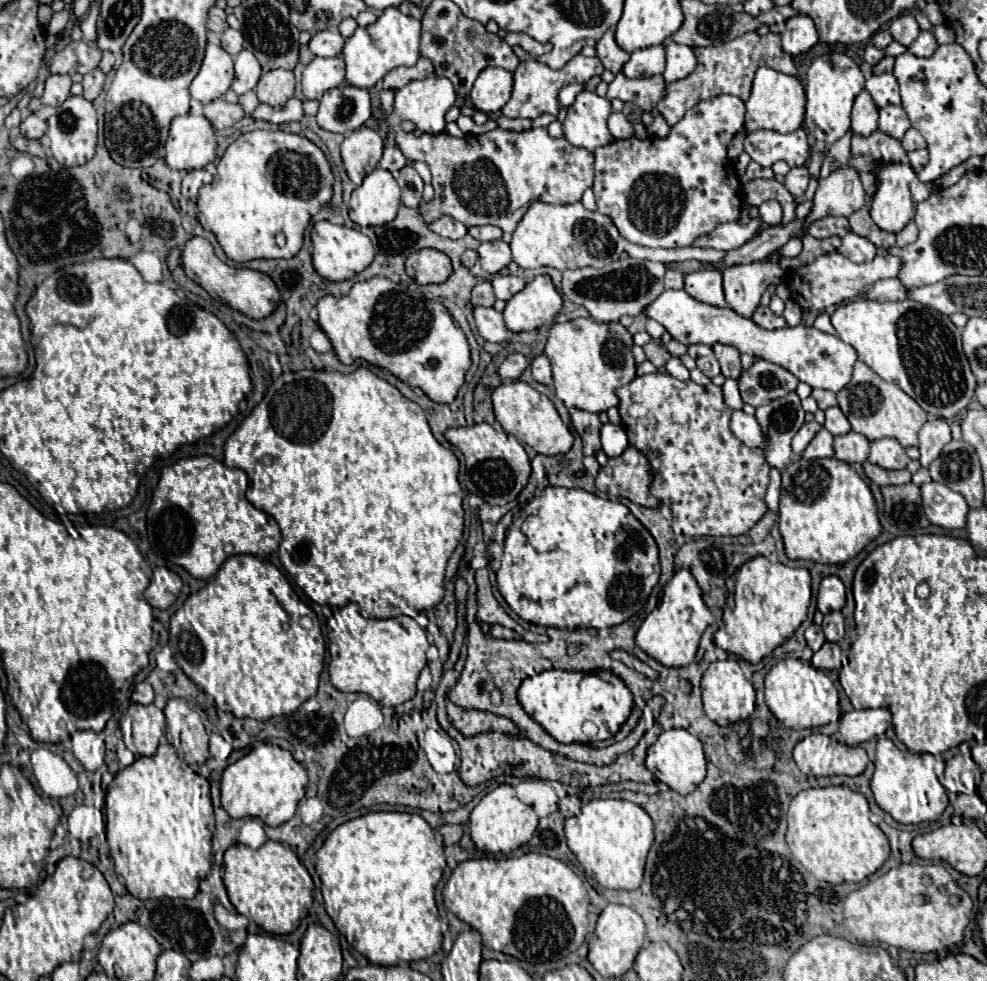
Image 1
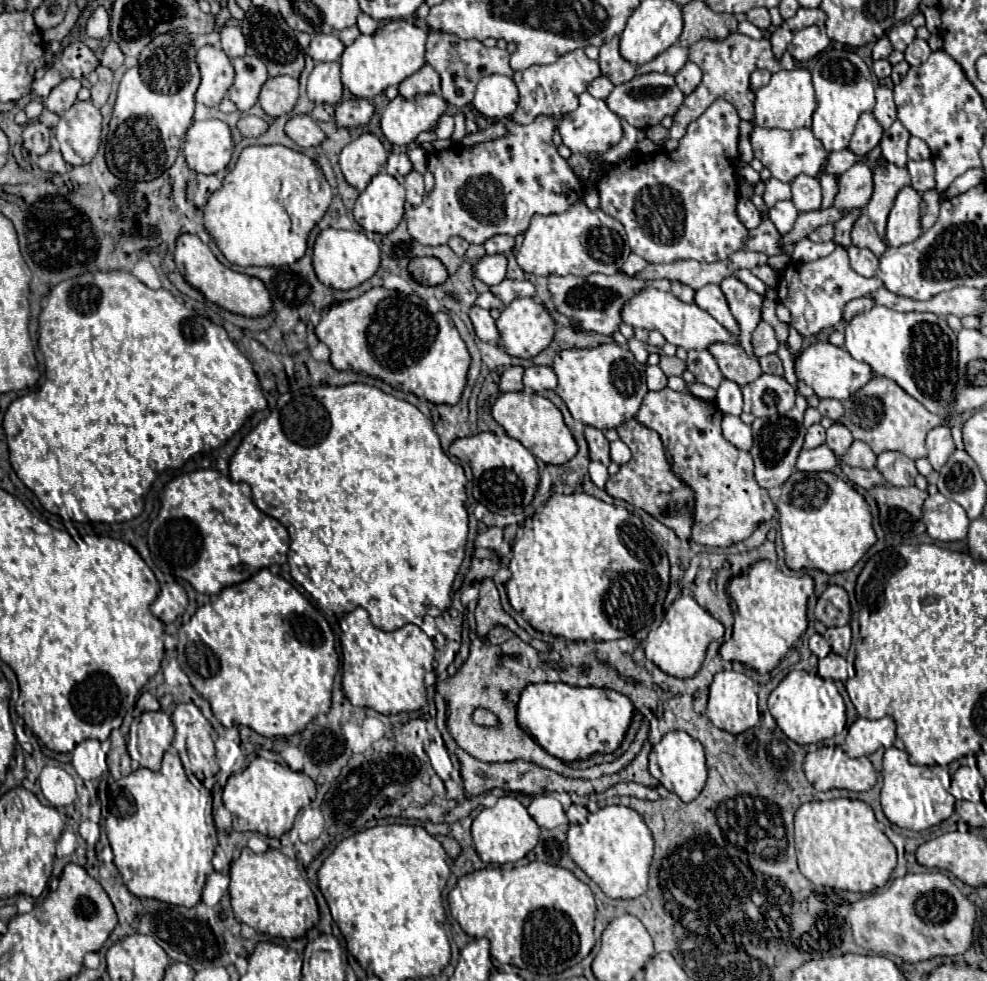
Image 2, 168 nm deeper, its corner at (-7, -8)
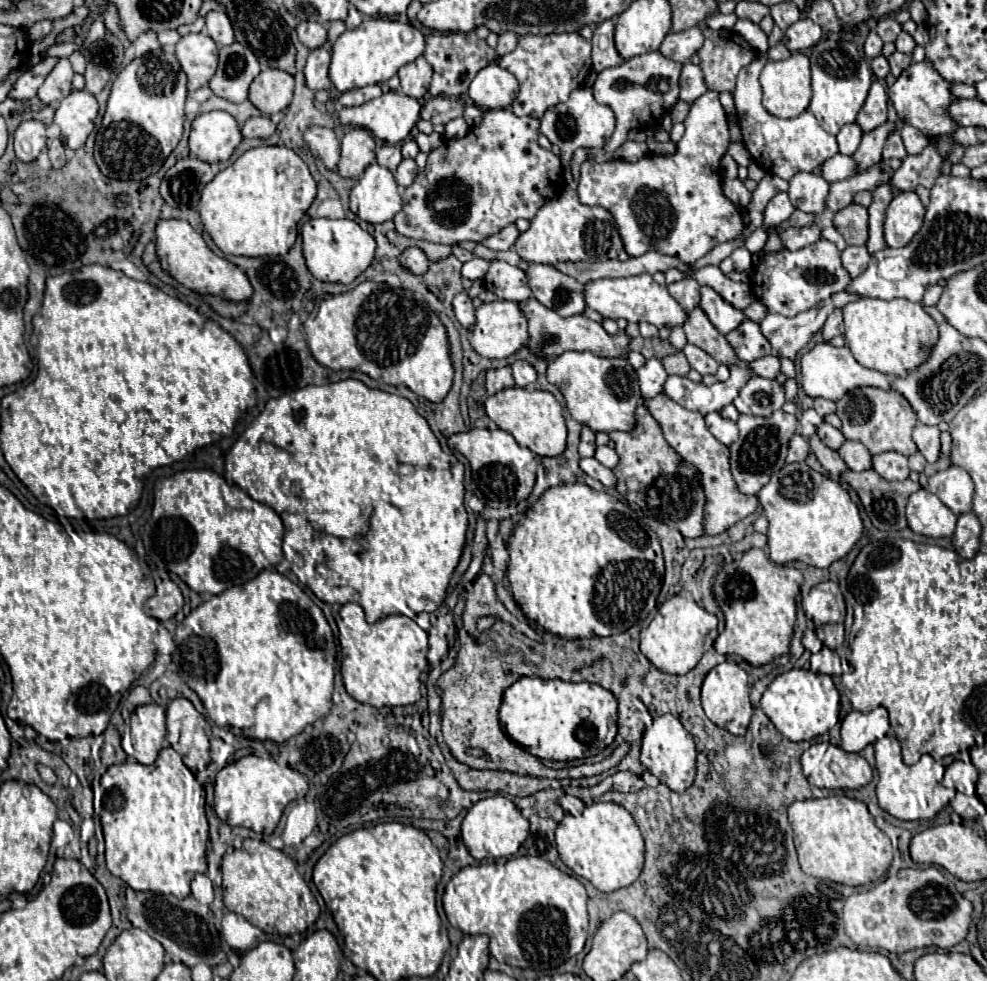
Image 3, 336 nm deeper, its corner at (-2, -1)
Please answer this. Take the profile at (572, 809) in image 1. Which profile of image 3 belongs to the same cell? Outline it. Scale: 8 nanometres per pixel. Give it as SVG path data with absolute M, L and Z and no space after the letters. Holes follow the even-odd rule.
M567 794L562 798L560 805L565 813L574 816L580 815L585 808L585 804L579 798Z

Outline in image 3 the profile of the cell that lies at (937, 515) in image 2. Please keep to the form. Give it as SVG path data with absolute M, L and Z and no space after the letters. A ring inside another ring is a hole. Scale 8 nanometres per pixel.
M920 489L910 495L906 505L908 527L924 537L950 537L956 527L956 515L942 505L934 493Z

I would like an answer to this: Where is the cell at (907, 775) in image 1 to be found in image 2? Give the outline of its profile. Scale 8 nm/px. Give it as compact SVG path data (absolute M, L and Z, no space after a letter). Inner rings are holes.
M895 746L885 750L883 756L883 788L881 788L881 806L885 816L907 830L927 830L953 814L955 798L949 793L951 775L948 768L939 765L917 766L907 760L907 752Z

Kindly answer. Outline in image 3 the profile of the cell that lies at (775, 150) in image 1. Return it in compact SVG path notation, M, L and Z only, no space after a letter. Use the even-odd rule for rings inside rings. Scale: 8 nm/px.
M784 43L768 47L766 53L758 51L754 61L750 65L746 65L742 69L742 73L738 75L738 83L736 83L736 91L734 91L734 103L736 103L736 113L738 113L738 123L742 129L744 145L750 151L752 159L764 171L790 181L800 171L818 169L828 157L838 153L838 145L836 145L836 137L826 133L818 125L816 117L810 111L804 111L792 119L780 119L780 117L770 115L762 107L762 87L758 83L758 77L760 77L762 69L768 61L778 61L778 59L786 59L786 57L790 57L790 51L784 47Z

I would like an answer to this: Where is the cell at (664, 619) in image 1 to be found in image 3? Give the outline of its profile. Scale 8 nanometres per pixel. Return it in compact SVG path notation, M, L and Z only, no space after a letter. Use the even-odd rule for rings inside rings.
M674 595L666 599L660 607L652 623L646 627L646 631L640 633L640 651L648 657L648 661L662 673L672 675L684 675L700 661L704 649L704 637L716 629L718 619L702 609L696 601L684 599L682 595Z

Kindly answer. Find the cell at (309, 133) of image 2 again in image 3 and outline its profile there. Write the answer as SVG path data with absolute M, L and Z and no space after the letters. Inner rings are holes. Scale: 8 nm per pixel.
M310 127L304 133L304 141L308 143L312 155L326 165L326 169L336 171L340 159L340 141L336 133L326 127Z

